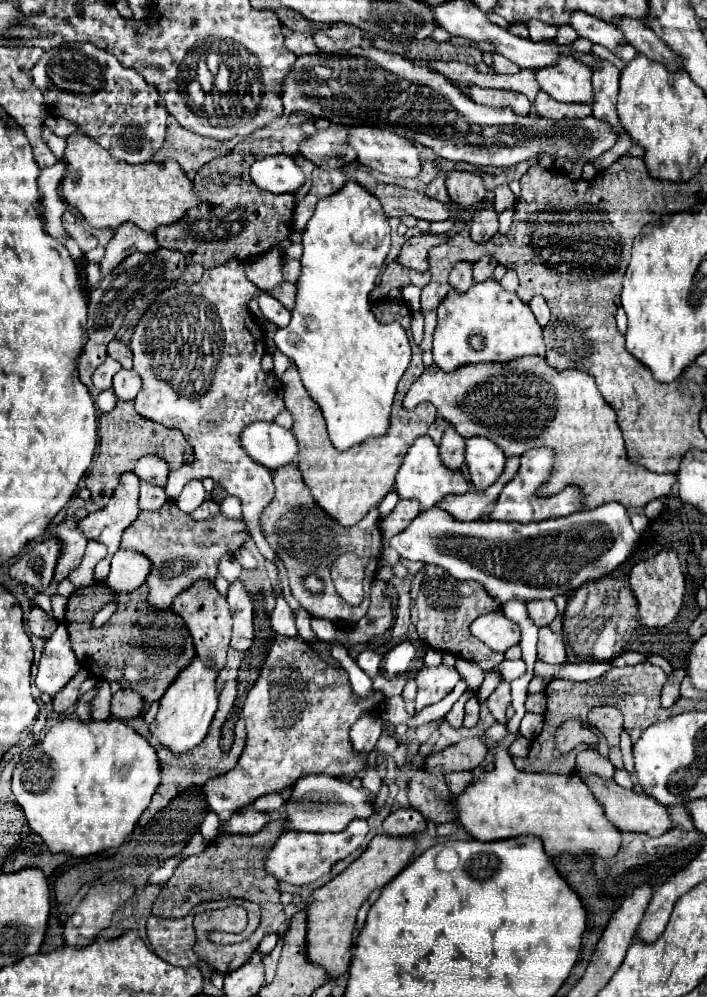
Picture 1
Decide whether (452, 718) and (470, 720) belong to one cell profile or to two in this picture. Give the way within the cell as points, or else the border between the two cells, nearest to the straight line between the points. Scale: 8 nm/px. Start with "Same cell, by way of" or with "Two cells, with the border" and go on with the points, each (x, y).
Two cells, with the border (464, 730), (463, 721), (465, 716), (466, 702), (468, 702), (468, 700), (472, 698), (472, 696), (476, 697)

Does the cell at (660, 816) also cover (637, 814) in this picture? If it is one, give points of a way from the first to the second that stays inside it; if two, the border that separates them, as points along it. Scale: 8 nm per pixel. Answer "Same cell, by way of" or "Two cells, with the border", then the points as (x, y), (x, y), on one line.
Same cell, by way of (648, 821)

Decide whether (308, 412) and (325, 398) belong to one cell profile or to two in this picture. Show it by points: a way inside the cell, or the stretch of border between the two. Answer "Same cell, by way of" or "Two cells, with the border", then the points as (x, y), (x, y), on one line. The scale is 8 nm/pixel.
Two cells, with the border (297, 371), (300, 373), (300, 378), (306, 392), (308, 392), (312, 400), (316, 401), (324, 417), (328, 436), (332, 444)

